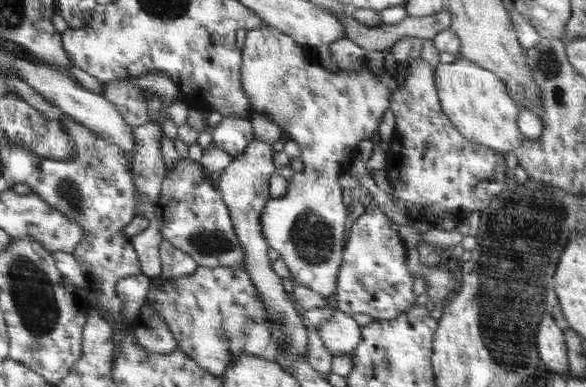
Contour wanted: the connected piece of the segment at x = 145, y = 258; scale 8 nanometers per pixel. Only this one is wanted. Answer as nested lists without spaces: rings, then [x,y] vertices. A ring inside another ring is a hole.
[[[150,202],[139,203],[144,217],[149,220],[149,226],[138,235],[132,237],[137,257],[140,261],[141,272],[148,277],[162,275],[159,255],[160,242],[162,241],[158,221],[156,221],[155,204]]]

